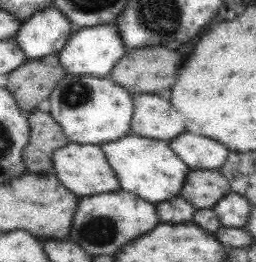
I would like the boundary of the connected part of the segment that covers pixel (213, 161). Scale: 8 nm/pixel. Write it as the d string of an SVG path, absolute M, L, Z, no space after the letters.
M182 132L169 142L170 149L189 170L217 170L228 150L214 139Z

